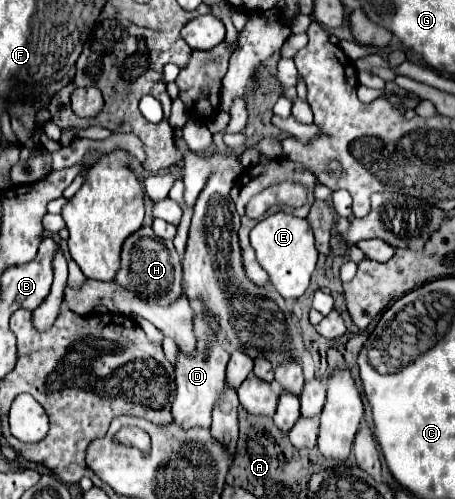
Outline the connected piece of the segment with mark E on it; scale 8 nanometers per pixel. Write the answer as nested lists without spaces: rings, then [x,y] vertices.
[[[285,212],[271,214],[257,222],[251,230],[251,246],[257,254],[257,262],[265,268],[271,284],[283,298],[299,298],[307,288],[311,274],[317,266],[319,250],[315,246],[315,236],[305,218],[297,218]]]

